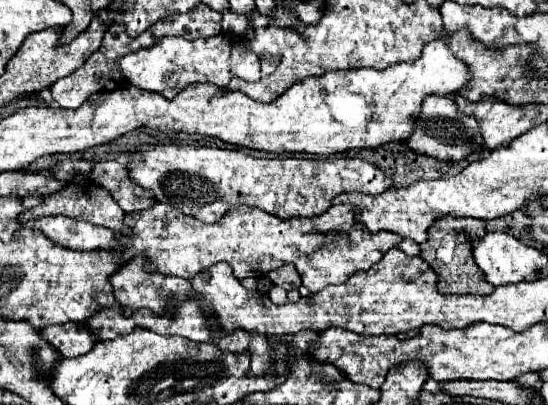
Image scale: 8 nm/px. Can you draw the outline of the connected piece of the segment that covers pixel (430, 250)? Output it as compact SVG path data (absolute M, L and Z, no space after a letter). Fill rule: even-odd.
M443 217L427 231L427 241L421 243L421 259L425 259L431 269L439 277L439 291L445 295L487 295L493 291L493 285L489 285L479 267L473 261L471 255L471 235L481 235L485 233L485 221L479 219L455 219L455 217Z

